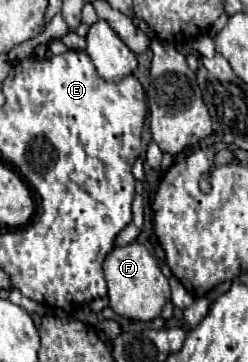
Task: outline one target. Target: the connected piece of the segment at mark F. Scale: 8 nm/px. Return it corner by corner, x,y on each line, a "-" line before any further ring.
136,241
126,247
112,249
112,253
104,261
104,277
108,283
110,307
126,319
152,321
160,317
162,307
166,305
166,301
170,301
170,285
160,271
158,259

